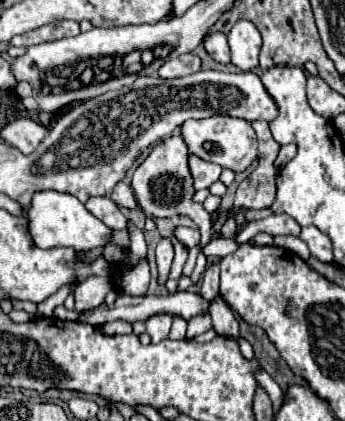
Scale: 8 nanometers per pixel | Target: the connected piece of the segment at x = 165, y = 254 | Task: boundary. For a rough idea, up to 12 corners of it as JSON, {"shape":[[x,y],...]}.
{"shape":[[169,238],[157,244],[159,284],[169,278],[173,246]]}

